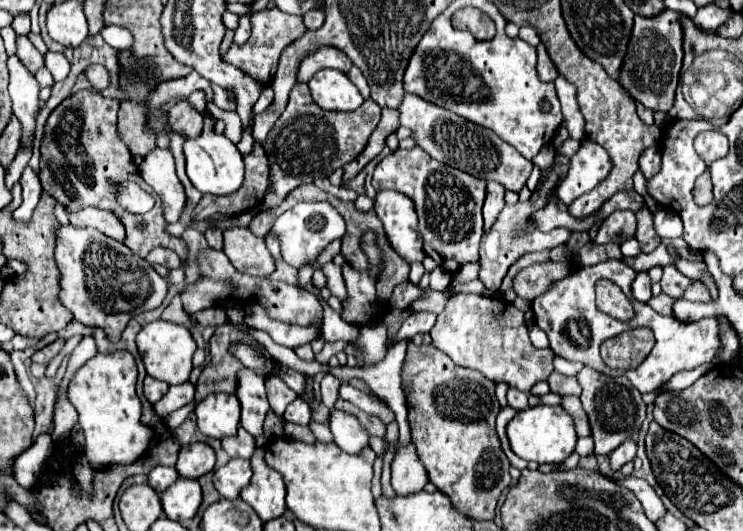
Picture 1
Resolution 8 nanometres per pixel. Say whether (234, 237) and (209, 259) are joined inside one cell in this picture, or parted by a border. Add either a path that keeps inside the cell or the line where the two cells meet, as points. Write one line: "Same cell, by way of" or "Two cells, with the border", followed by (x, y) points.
Two cells, with the border (222, 251), (227, 255), (227, 258), (229, 258), (231, 264), (233, 264), (233, 266), (239, 272), (257, 278), (269, 277)

